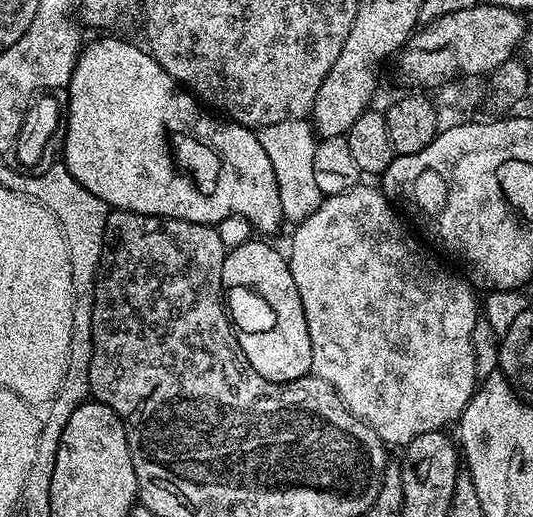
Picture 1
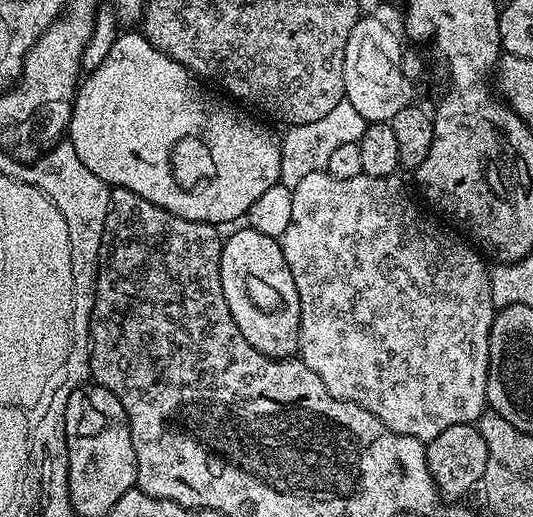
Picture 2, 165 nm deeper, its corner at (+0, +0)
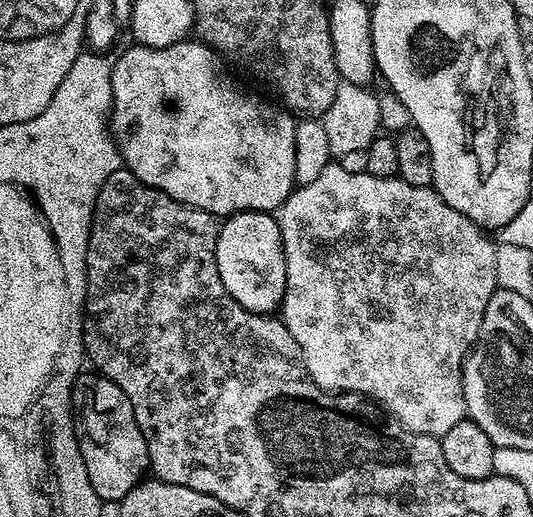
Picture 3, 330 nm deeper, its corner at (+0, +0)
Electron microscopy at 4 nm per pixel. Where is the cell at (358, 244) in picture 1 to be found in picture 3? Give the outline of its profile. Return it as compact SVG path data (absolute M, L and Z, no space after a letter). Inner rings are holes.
M329 162L320 175L318 175L318 178L314 179L314 182L310 182L309 185L299 186L291 192L286 198L286 202L278 209L278 219L280 221L282 242L284 243L284 257L286 258L286 290L284 291L284 303L282 305L282 319L285 326L290 330L290 334L294 334L294 342L298 342L300 358L304 361L304 369L308 371L308 377L326 392L355 394L379 404L385 413L394 417L403 428L409 428L410 431L418 434L439 438L446 434L446 430L450 430L453 426L458 426L458 422L465 419L466 416L464 406L464 362L468 359L472 345L476 343L480 333L482 314L486 314L486 302L490 302L490 298L497 290L495 278L495 252L497 245L494 243L494 240L492 242L491 238L488 237L491 235L485 229L479 228L474 222L470 222L470 218L466 218L466 214L458 214L458 210L454 210L454 206L446 206L446 202L442 202L442 198L436 192L436 189L431 186L426 188L410 186L410 182L399 179L396 176L378 178L377 176L371 176L367 171L350 174L350 170L342 170L342 166L338 162Z

